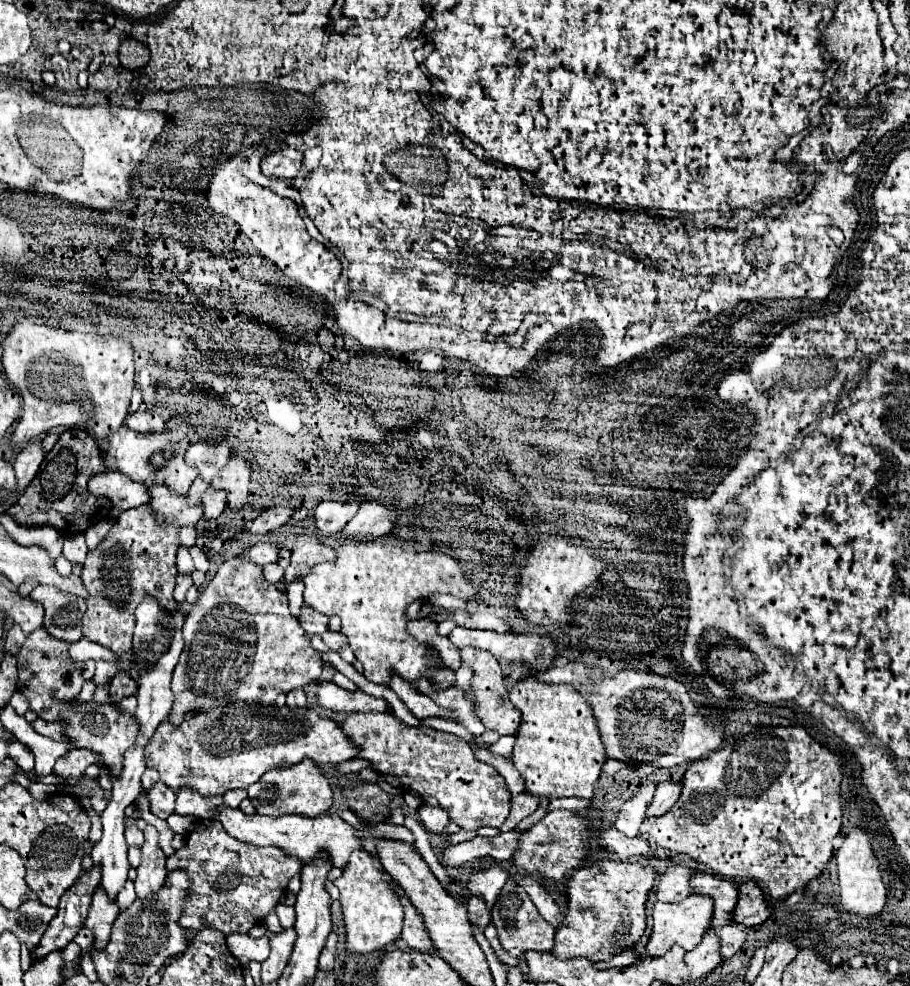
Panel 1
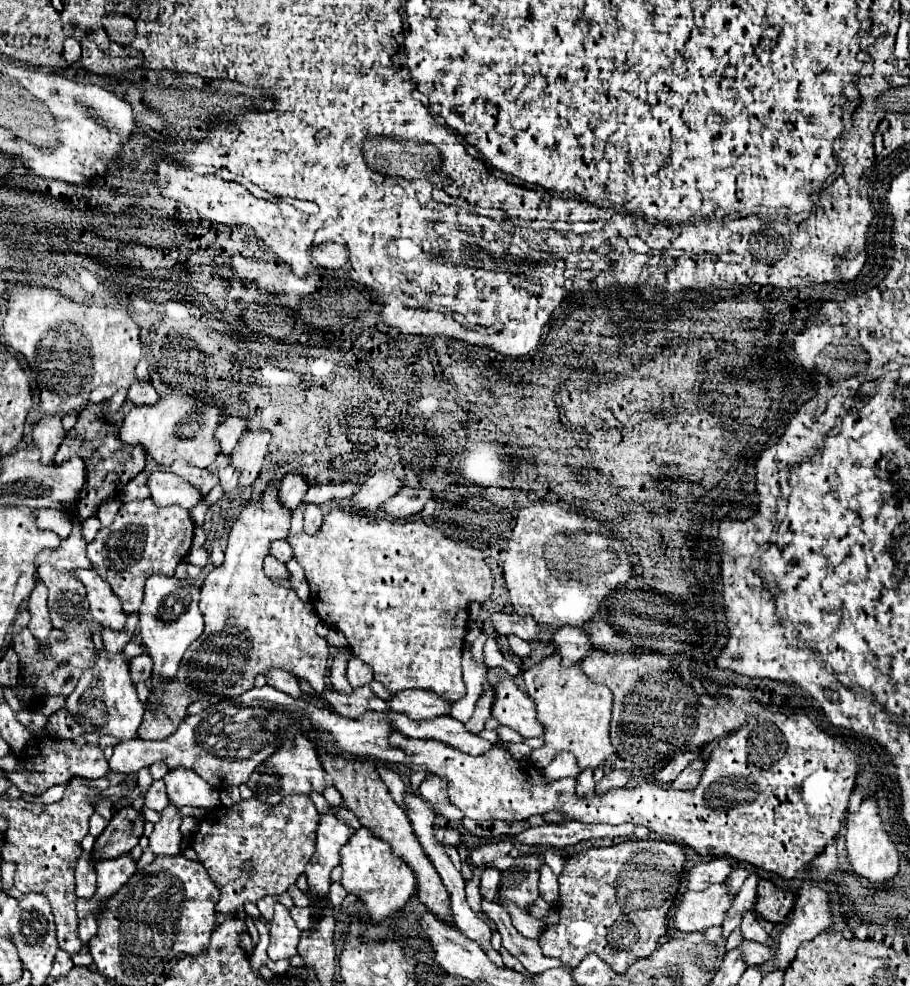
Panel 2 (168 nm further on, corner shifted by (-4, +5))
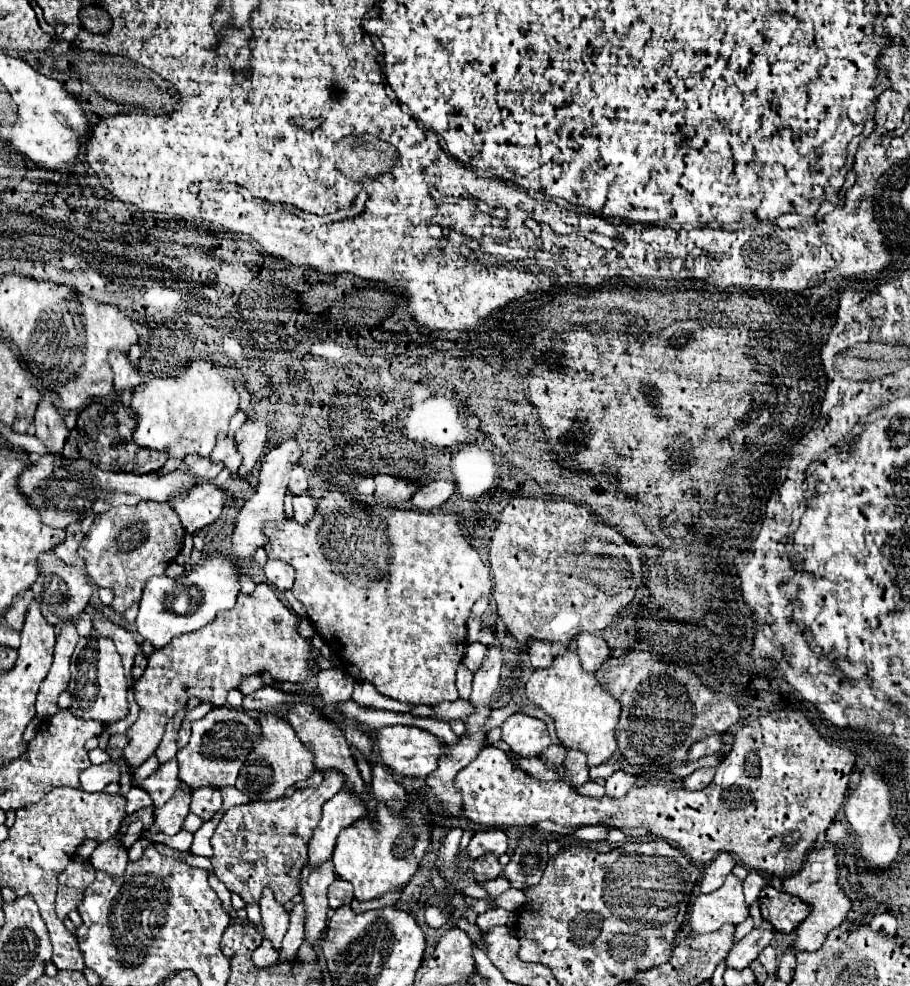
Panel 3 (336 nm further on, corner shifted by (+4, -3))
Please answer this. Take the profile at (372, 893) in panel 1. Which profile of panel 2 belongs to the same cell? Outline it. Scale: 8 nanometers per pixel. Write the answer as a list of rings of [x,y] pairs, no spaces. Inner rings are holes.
[[[365,827],[357,829],[349,837],[349,841],[341,847],[341,867],[343,867],[343,887],[347,889],[347,893],[359,895],[373,923],[383,921],[387,915],[397,913],[409,901],[411,891],[417,887],[415,873],[409,869],[409,865],[403,859],[395,857],[391,847]]]

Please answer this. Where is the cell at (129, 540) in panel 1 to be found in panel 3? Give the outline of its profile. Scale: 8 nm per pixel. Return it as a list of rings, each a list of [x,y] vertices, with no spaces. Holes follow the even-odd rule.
[[[141,501],[133,507],[121,505],[121,507],[109,509],[105,515],[97,515],[79,547],[79,557],[83,557],[87,573],[95,585],[111,589],[115,595],[113,599],[131,599],[131,605],[133,605],[135,601],[141,599],[145,581],[153,575],[163,575],[169,563],[177,557],[177,553],[183,547],[183,537],[185,537],[185,529],[169,503]]]

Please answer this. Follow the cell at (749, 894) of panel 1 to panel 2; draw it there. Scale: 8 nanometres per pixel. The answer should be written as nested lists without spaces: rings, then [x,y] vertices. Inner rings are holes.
[[[769,879],[759,881],[757,893],[759,897],[757,897],[755,911],[761,913],[771,923],[783,923],[795,905],[795,895],[791,891],[777,889],[775,883]],[[781,899],[783,899],[783,911],[781,911]]]

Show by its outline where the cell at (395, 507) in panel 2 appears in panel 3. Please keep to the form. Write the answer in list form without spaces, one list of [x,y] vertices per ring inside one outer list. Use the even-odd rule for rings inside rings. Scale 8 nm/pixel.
[[[431,481],[411,497],[411,507],[429,511],[445,503],[451,497],[451,493],[453,493],[453,481]]]

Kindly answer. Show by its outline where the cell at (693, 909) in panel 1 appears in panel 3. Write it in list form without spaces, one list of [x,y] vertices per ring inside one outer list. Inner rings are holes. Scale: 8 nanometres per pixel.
[[[729,875],[717,891],[709,895],[697,895],[689,911],[689,929],[693,935],[711,933],[721,929],[725,923],[739,924],[748,916],[749,909],[741,881]]]

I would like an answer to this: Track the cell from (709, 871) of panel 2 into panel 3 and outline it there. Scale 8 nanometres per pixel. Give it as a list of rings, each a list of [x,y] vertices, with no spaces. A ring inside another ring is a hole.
[[[721,853],[713,863],[711,867],[707,867],[703,879],[701,879],[701,893],[713,893],[715,889],[719,889],[725,881],[725,877],[731,873],[735,865],[735,859],[727,853]]]

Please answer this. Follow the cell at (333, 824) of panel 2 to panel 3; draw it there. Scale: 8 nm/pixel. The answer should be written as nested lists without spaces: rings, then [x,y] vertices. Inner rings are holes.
[[[341,789],[335,797],[325,801],[319,825],[309,841],[309,865],[317,867],[331,859],[341,829],[353,825],[365,815],[365,805],[357,795]]]

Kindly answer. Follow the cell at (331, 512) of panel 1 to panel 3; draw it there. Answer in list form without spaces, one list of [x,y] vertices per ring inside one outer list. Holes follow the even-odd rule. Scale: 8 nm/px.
[[[377,473],[373,475],[375,479],[375,493],[373,497],[377,501],[385,501],[385,503],[391,503],[391,505],[401,505],[405,501],[411,499],[411,495],[419,489],[419,483],[409,483],[409,481],[403,481],[401,477],[393,477],[393,475],[383,475],[383,473]]]

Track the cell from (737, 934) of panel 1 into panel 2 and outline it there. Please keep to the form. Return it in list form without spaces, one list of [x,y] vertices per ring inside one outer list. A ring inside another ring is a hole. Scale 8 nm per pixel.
[[[749,939],[741,941],[741,951],[743,951],[747,965],[763,965],[773,957],[773,951],[769,947],[757,945],[755,941],[749,941]]]

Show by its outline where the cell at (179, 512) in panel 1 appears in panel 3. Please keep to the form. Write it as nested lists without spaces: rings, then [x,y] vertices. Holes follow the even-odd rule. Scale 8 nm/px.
[[[187,455],[183,459],[183,467],[193,473],[199,481],[213,481],[217,473],[223,469],[221,463],[213,463],[209,457],[199,457],[199,455]]]

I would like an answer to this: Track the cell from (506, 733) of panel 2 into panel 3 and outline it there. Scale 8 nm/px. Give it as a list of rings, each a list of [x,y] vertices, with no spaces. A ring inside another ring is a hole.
[[[511,752],[513,757],[518,760],[521,768],[529,773],[532,777],[541,781],[558,781],[559,776],[555,770],[548,768],[538,757],[523,758],[514,752]]]

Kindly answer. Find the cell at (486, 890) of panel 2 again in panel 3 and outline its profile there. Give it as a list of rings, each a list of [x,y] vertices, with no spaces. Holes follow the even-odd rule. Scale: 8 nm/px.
[[[483,855],[475,861],[475,867],[473,867],[473,873],[475,873],[475,881],[479,885],[483,885],[485,881],[491,881],[491,879],[497,879],[499,873],[503,871],[503,865],[497,861],[497,857],[493,855]]]

